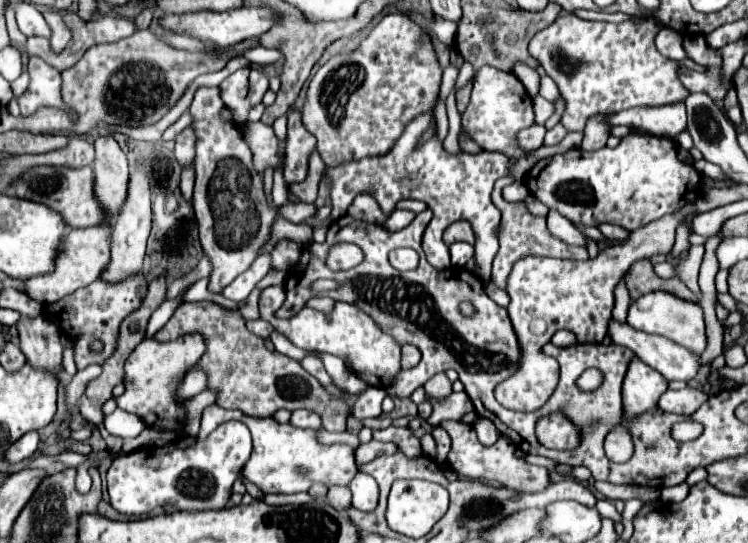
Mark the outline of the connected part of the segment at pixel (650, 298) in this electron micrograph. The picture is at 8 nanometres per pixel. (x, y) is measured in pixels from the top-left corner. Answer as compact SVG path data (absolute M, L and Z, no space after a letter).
M650 292L640 296L640 300L634 300L628 310L628 324L636 330L650 332L650 334L660 334L666 336L692 352L702 354L706 348L706 334L704 334L704 316L702 308L692 302L684 302L672 294L666 292Z

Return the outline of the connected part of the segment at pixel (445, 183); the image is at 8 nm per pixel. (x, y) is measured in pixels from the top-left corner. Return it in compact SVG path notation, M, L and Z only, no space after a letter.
M434 110L424 112L424 116L416 116L414 120L410 120L402 136L384 156L348 160L334 168L326 168L326 176L330 180L332 216L334 218L344 216L348 206L358 194L370 194L372 198L376 198L376 202L384 212L392 212L396 208L396 202L402 198L422 200L434 212L422 238L426 260L438 270L448 268L448 246L442 240L442 232L452 222L466 220L472 224L476 234L478 276L484 282L490 282L490 266L498 252L498 238L494 236L494 228L498 228L500 224L500 210L492 202L492 188L498 178L510 176L512 170L510 158L496 152L450 154L444 150L442 142L438 140L436 124L434 124L434 136L430 136L430 140L420 144L422 136L426 134L426 128L430 128L430 120L436 120Z

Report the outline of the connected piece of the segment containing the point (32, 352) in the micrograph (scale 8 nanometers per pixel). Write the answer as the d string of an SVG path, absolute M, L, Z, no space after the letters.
M22 318L16 322L20 348L34 368L46 368L50 372L60 372L62 368L62 346L60 330L46 318Z

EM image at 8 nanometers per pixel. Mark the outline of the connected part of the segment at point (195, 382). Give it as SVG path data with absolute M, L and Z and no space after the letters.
M188 372L186 376L184 376L184 380L180 382L180 386L176 388L176 394L178 394L178 398L192 398L192 396L196 396L196 394L200 394L202 390L206 388L206 374L204 372Z

